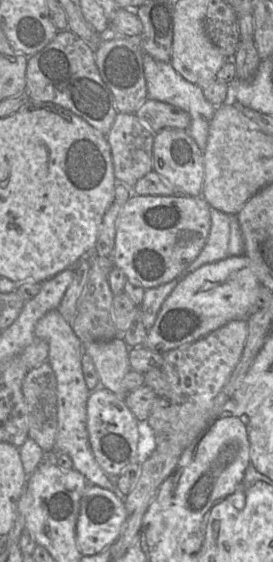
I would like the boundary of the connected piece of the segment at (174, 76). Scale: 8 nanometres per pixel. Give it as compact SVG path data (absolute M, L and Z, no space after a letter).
M143 53L143 66L148 98L173 105L189 113L191 122L187 132L198 147L204 151L208 140L209 125L216 107L205 99L202 88L186 81L175 71L171 63L156 61L148 54Z

